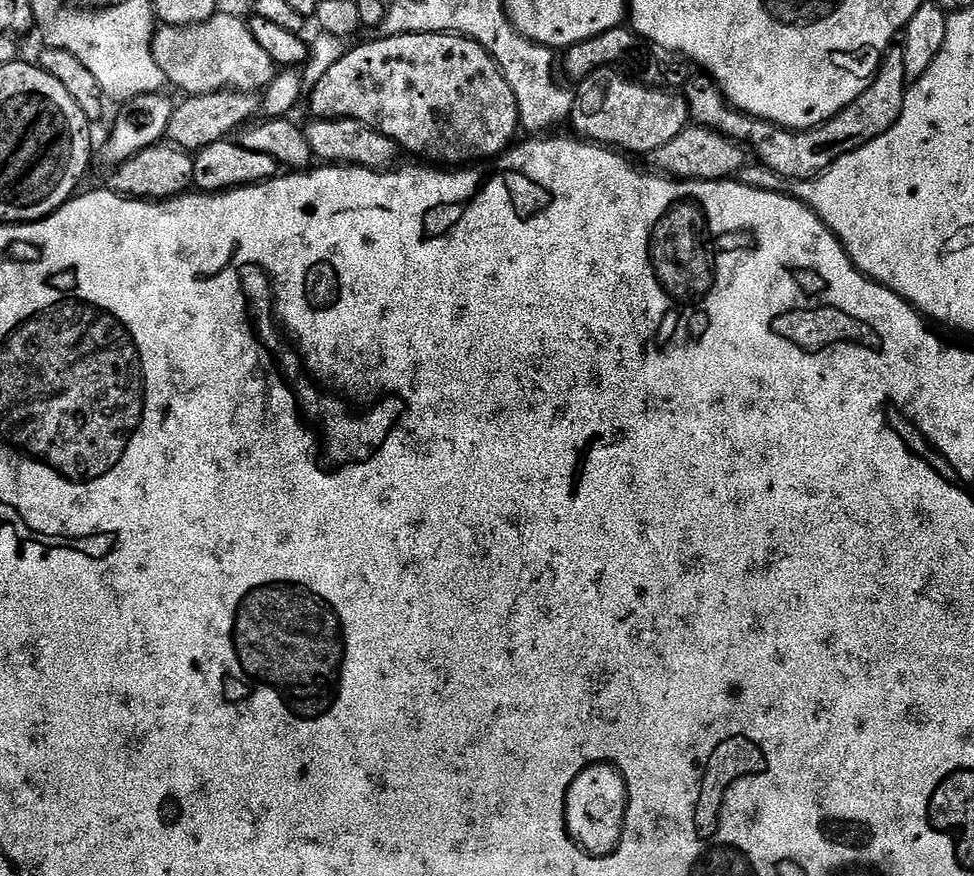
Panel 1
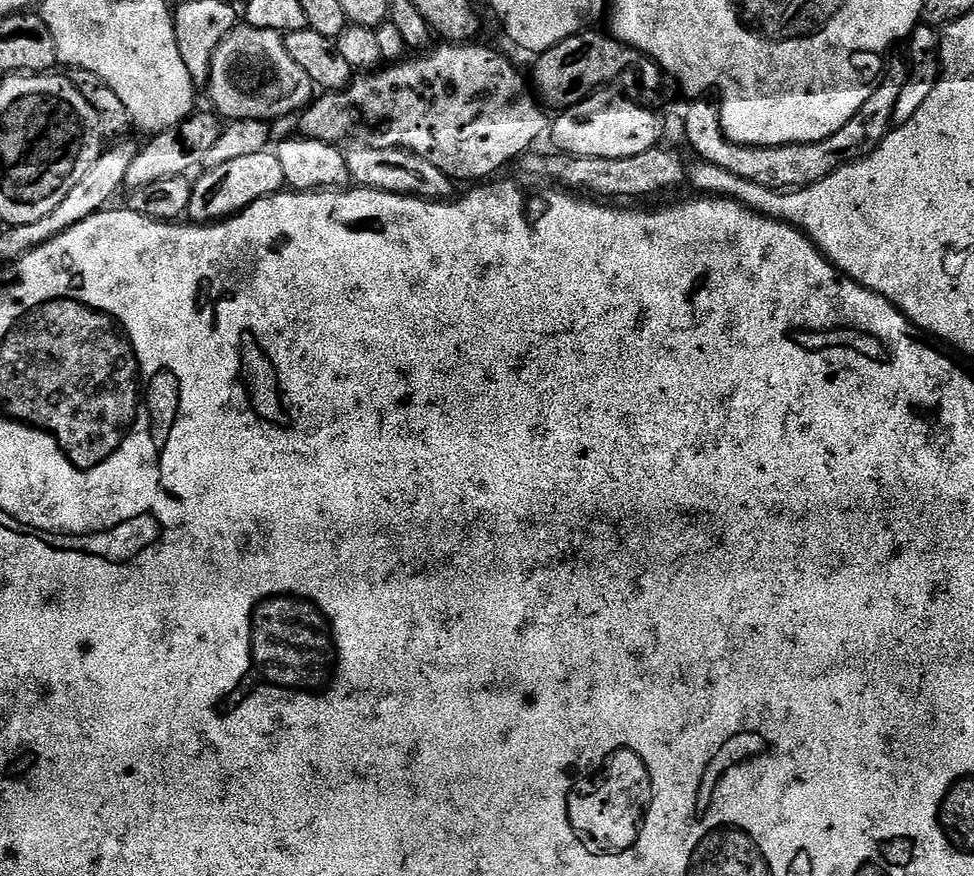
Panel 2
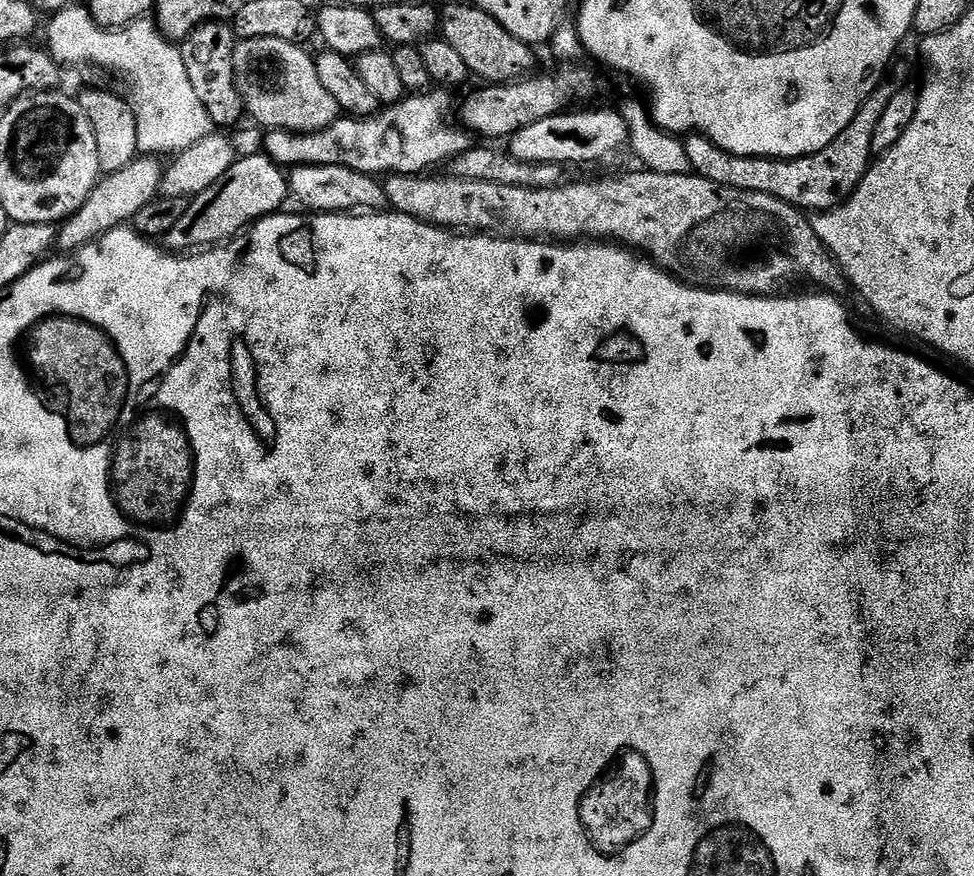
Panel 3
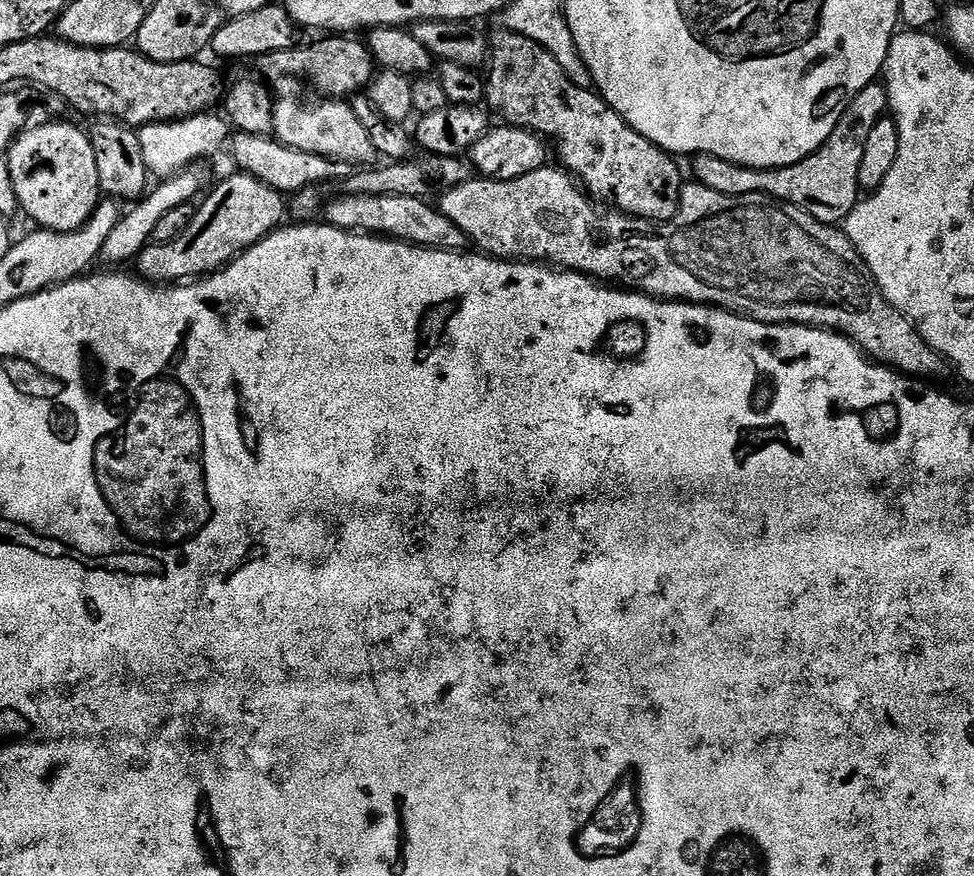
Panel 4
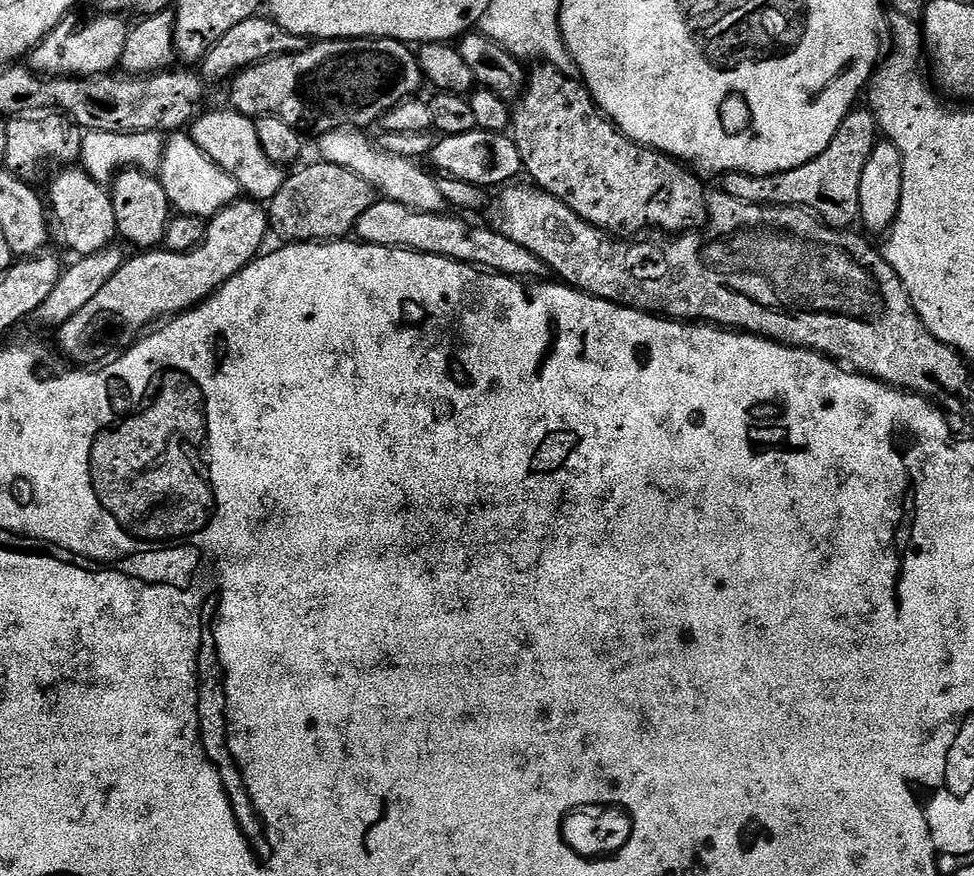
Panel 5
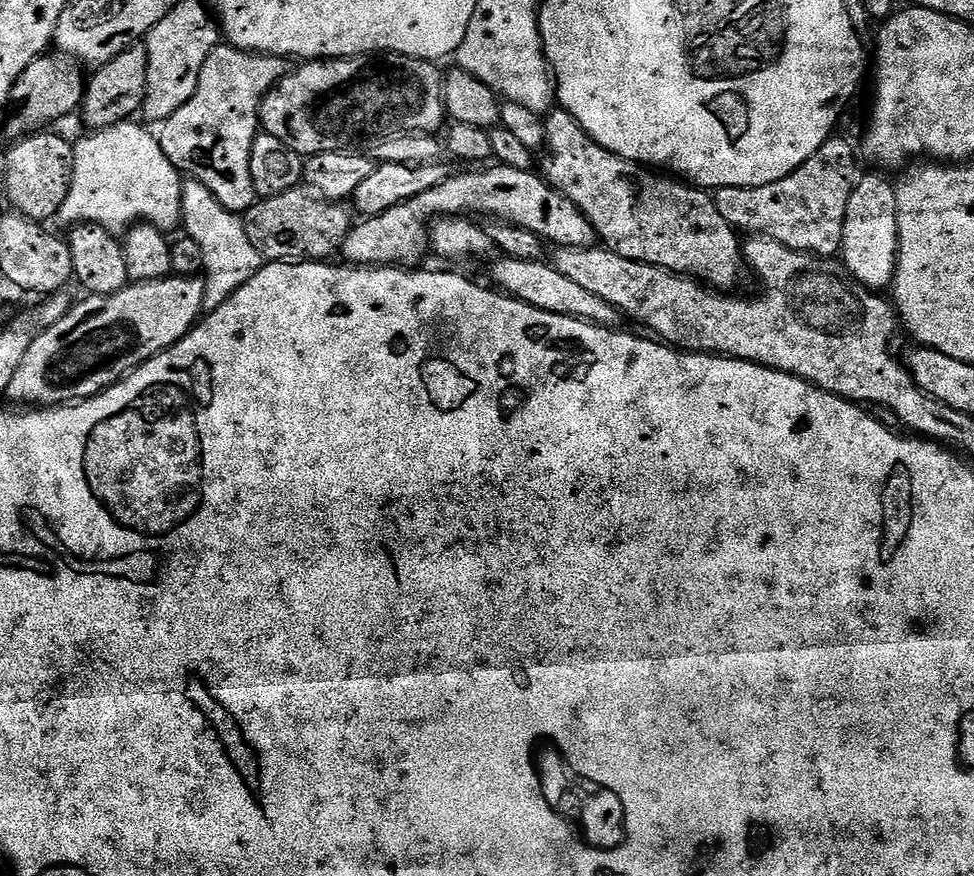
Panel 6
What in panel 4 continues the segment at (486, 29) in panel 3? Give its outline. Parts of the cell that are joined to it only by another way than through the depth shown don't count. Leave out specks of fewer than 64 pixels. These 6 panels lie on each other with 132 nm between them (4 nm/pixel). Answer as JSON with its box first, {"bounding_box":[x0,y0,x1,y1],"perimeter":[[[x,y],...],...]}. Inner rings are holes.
{"bounding_box":[484,31,682,222],"perimeter":[[[499,31],[491,33],[490,51],[486,61],[488,72],[486,71],[484,94],[487,107],[496,108],[497,114],[504,119],[501,121],[505,125],[525,128],[527,132],[534,132],[541,138],[547,138],[555,155],[556,152],[560,155],[559,163],[579,181],[589,197],[605,205],[615,206],[626,216],[637,216],[639,220],[657,222],[672,220],[676,211],[680,209],[682,187],[680,168],[675,164],[677,161],[654,142],[650,142],[645,136],[635,132],[601,98],[599,92],[592,88],[574,86],[574,82],[566,78],[562,66],[554,62],[554,54],[550,54],[550,50],[538,46],[538,42],[517,32]]]}

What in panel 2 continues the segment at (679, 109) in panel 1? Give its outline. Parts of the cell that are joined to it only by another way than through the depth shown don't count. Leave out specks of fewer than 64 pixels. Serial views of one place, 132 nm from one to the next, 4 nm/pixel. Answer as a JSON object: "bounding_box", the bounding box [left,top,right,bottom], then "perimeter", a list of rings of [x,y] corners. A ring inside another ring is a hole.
{"bounding_box":[550,90,662,158],"perimeter":[[[612,90],[598,91],[574,107],[563,109],[557,115],[560,117],[551,121],[550,137],[566,156],[634,158],[634,154],[646,154],[646,150],[661,143],[662,120],[656,117],[659,115],[653,109],[632,100],[615,96]]]}

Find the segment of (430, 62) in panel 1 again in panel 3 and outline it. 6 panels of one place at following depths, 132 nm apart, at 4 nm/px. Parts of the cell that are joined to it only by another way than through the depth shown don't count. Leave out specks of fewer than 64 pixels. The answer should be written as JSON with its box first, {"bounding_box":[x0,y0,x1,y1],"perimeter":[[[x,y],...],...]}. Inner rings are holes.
{"bounding_box":[263,90,470,178],"perimeter":[[[444,90],[408,94],[396,104],[381,107],[373,116],[337,118],[317,132],[273,128],[264,132],[263,155],[285,170],[302,166],[346,166],[377,178],[385,174],[424,174],[435,169],[432,168],[435,164],[447,165],[470,146],[469,133],[448,121],[448,111],[452,108],[448,96],[451,95]]]}

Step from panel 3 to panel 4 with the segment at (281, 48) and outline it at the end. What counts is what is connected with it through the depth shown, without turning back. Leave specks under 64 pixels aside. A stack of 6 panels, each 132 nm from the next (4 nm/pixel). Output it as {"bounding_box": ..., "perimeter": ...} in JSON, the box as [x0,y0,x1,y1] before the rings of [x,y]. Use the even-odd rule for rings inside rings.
{"bounding_box":[272,82,377,166],"perimeter":[[[280,82],[275,92],[275,100],[272,106],[276,126],[274,129],[275,139],[285,144],[288,148],[300,148],[304,152],[313,152],[319,156],[327,156],[330,160],[342,160],[345,162],[355,162],[360,166],[367,165],[371,156],[375,157],[377,151],[372,145],[372,140],[368,137],[368,131],[354,118],[354,110],[348,102],[320,102],[324,104],[304,104],[304,100],[292,88],[287,88],[287,83]]]}

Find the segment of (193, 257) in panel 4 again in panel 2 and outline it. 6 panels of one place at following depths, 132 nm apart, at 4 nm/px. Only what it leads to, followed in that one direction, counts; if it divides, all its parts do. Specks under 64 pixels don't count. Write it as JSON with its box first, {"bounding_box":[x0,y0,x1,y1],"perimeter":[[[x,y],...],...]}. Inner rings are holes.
{"bounding_box":[186,150,285,224],"perimeter":[[[272,150],[233,158],[230,162],[222,162],[222,166],[201,171],[199,176],[200,181],[197,179],[192,185],[192,197],[186,213],[187,219],[193,224],[215,224],[227,220],[264,196],[275,196],[285,187],[282,162],[278,162]]]}

